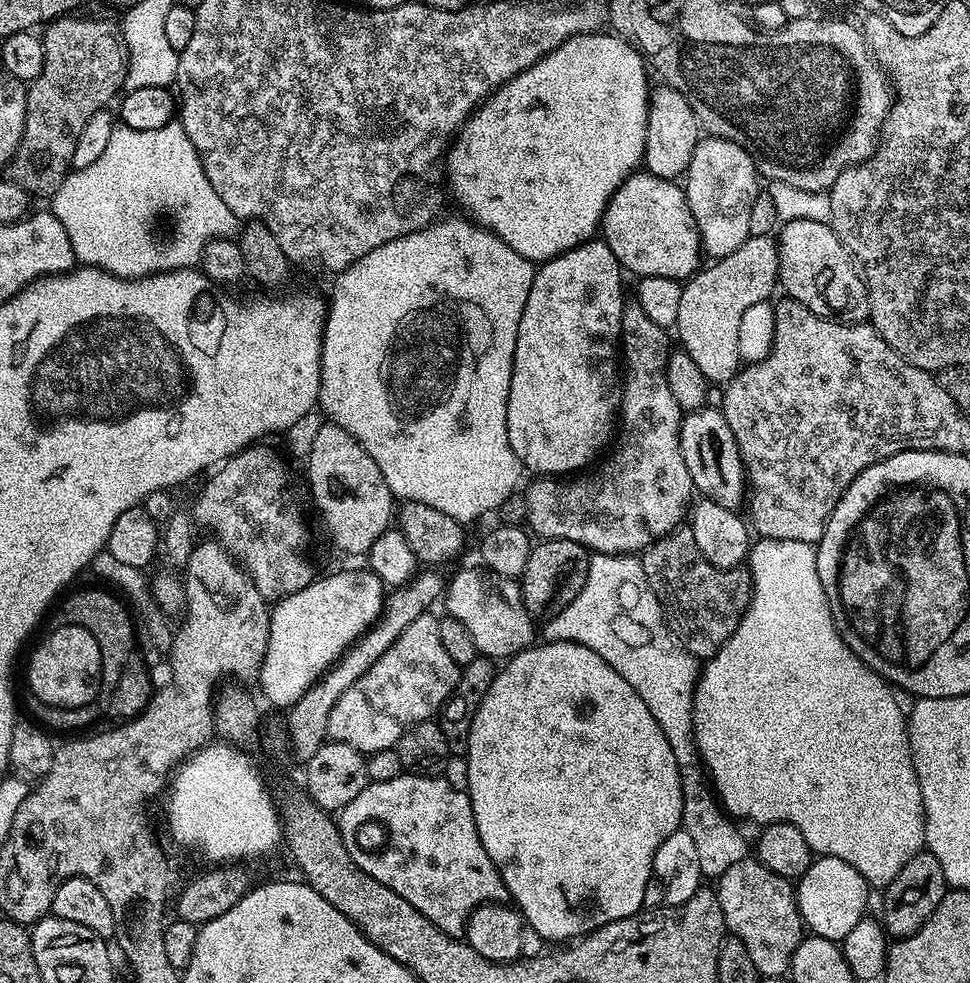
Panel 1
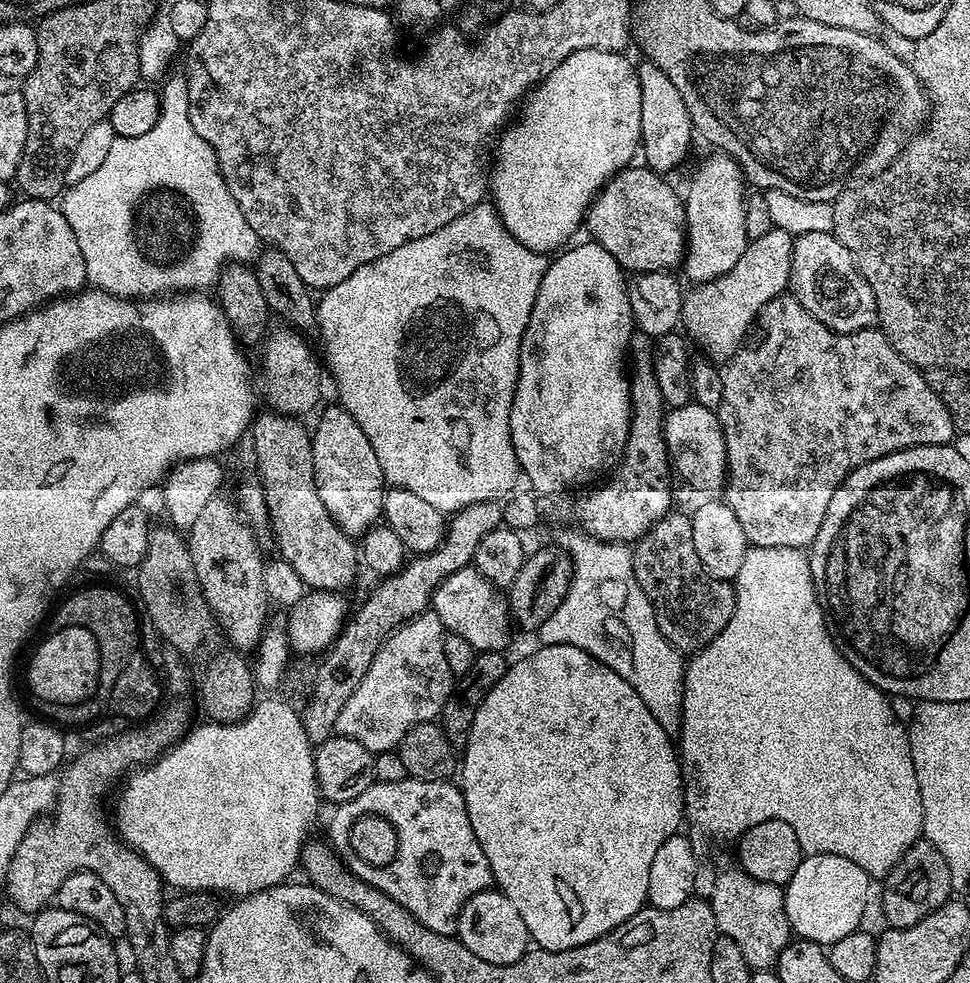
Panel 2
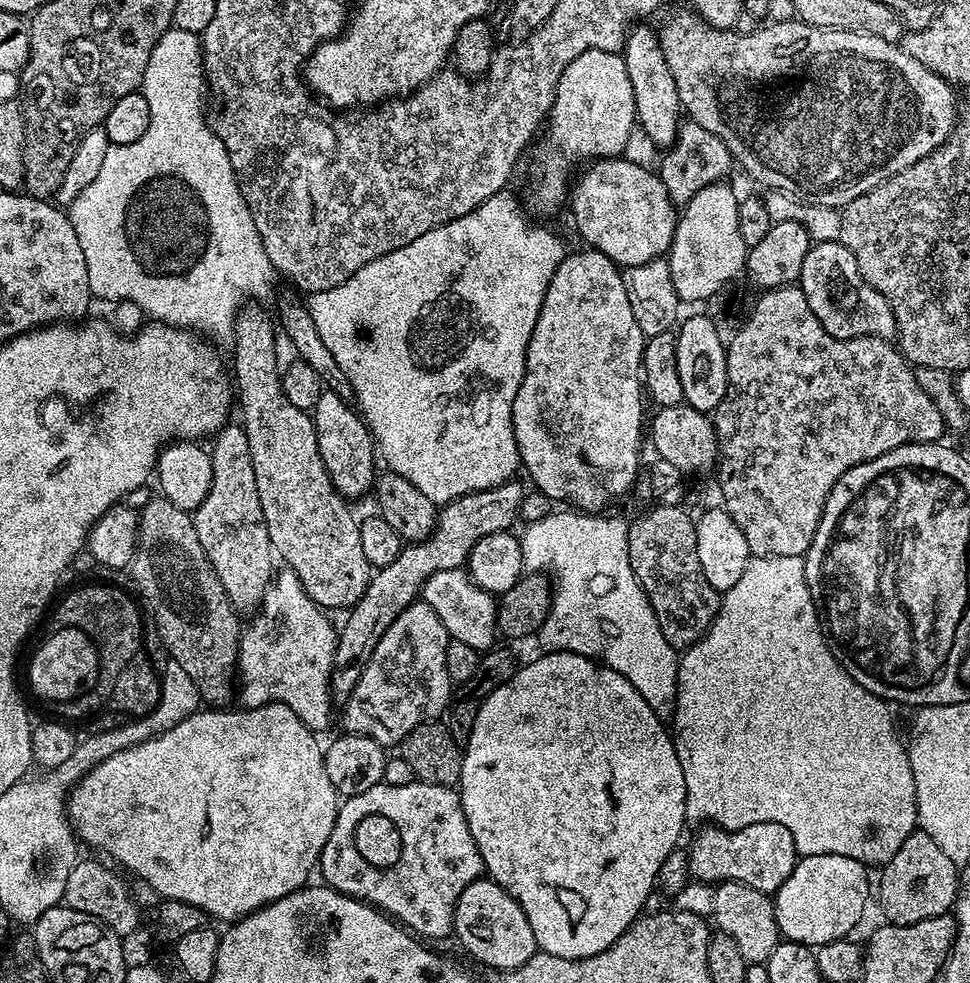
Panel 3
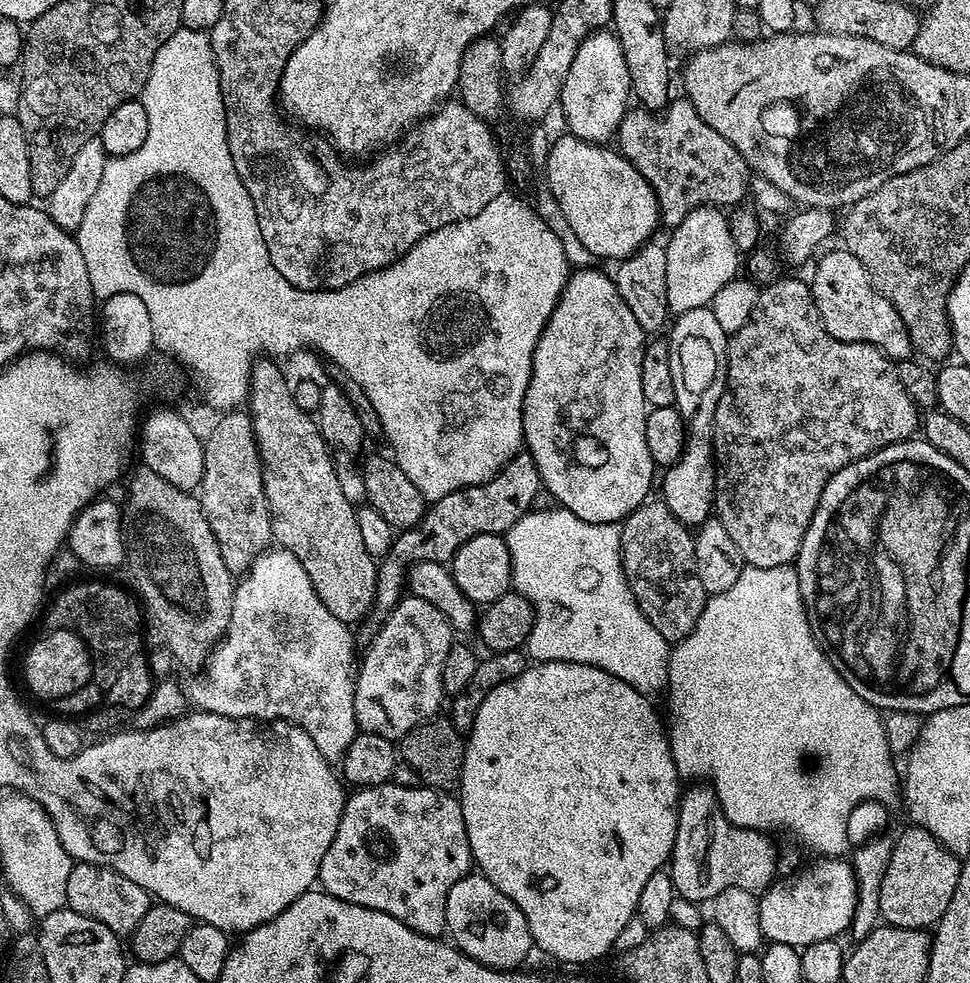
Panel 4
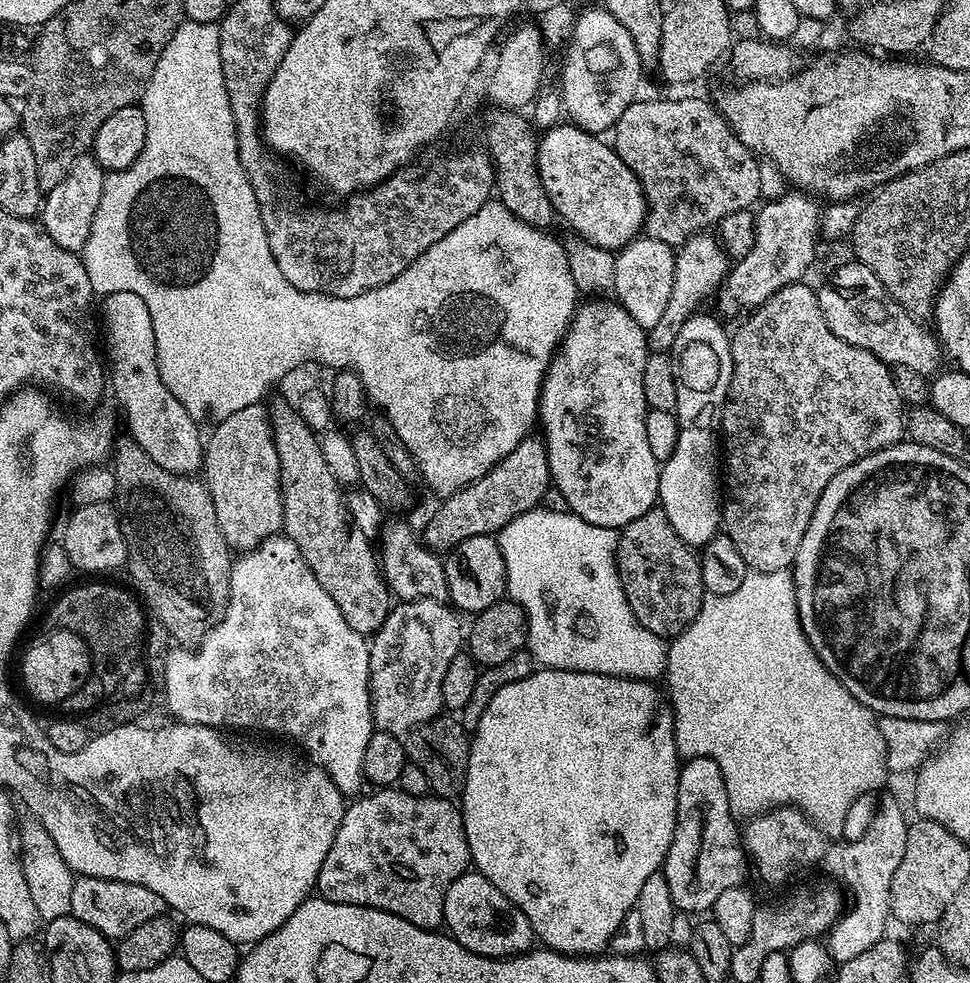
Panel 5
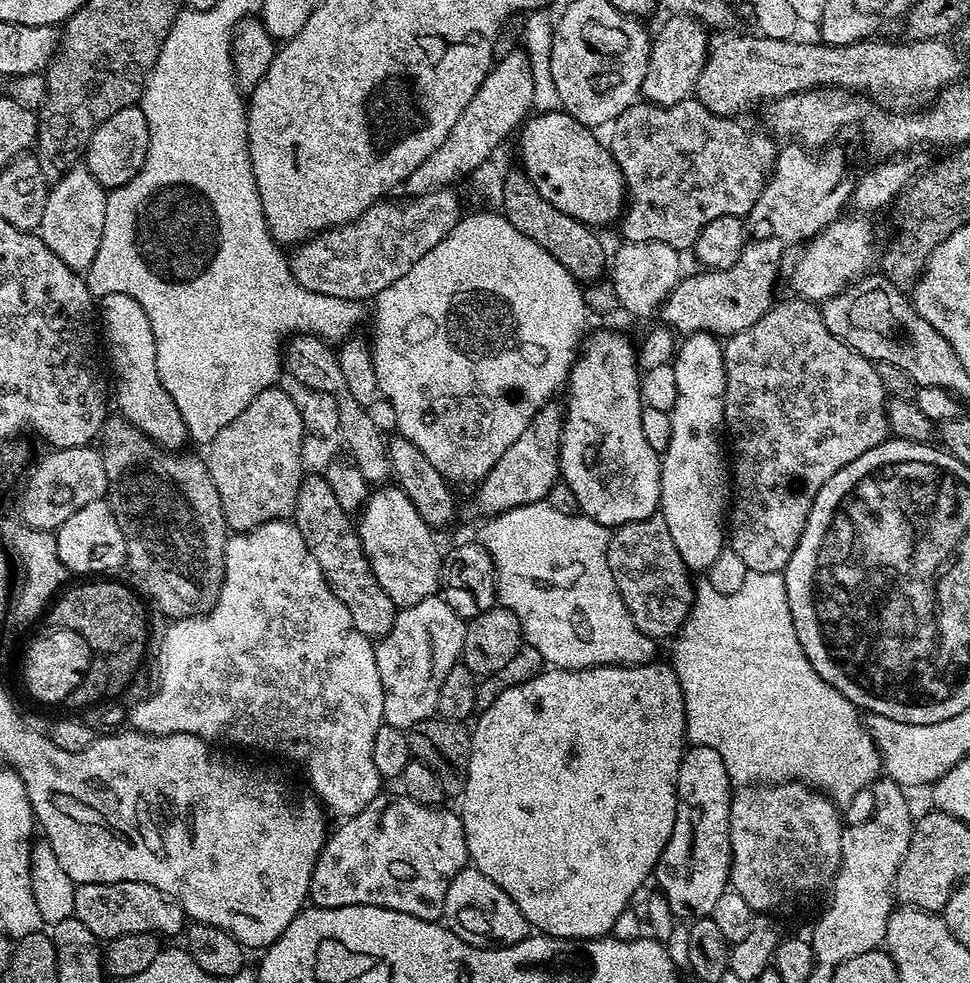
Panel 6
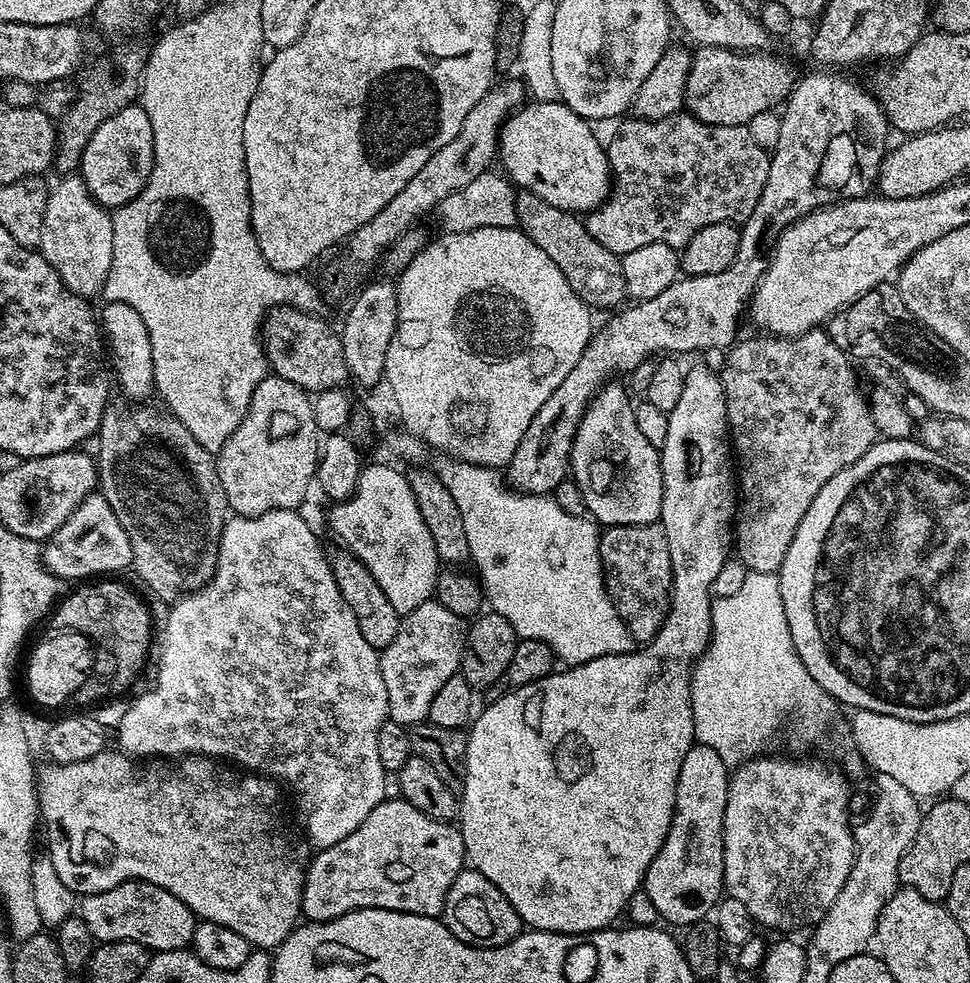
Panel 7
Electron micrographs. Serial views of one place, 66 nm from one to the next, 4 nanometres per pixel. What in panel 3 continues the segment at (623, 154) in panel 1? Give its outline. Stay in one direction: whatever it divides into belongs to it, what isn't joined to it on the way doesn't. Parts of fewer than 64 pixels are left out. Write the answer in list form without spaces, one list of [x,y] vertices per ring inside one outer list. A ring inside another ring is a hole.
[[[586,50],[586,54],[578,54],[570,66],[566,66],[566,74],[558,82],[556,97],[552,109],[548,111],[546,132],[548,141],[532,168],[532,204],[540,212],[556,212],[566,204],[566,189],[569,187],[568,167],[572,160],[595,162],[605,158],[616,158],[628,144],[632,136],[632,128],[637,127],[636,107],[634,106],[634,90],[630,86],[630,74],[626,74],[623,55],[606,50]]]

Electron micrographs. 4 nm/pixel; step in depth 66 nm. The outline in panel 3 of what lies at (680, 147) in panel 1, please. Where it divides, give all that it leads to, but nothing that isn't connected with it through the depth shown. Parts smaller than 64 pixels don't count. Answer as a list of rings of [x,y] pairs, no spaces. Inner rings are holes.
[[[637,23],[629,31],[622,55],[626,74],[630,74],[630,86],[634,90],[634,106],[639,131],[644,131],[645,138],[650,143],[657,144],[660,150],[667,150],[676,141],[682,123],[678,86],[674,86],[674,74],[670,74],[670,66],[666,66],[657,29],[647,28],[644,24],[647,23]]]

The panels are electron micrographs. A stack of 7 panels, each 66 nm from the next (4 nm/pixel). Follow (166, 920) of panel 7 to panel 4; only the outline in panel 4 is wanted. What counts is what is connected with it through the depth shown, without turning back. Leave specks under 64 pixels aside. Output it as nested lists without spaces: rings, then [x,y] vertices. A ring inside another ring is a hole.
[[[73,863],[70,878],[66,883],[66,904],[78,914],[86,914],[86,918],[94,918],[94,922],[102,922],[113,934],[121,938],[131,937],[132,932],[146,918],[146,910],[150,907],[150,897],[138,882],[130,882],[130,878],[122,878],[109,868],[97,864]]]

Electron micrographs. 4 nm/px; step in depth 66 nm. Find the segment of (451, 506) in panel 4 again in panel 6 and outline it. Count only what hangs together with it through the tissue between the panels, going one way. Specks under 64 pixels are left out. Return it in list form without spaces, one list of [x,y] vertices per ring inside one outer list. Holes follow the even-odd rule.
[[[556,402],[545,404],[542,410],[538,410],[538,414],[534,414],[534,418],[530,418],[530,426],[526,426],[526,430],[522,430],[521,436],[508,447],[506,454],[502,454],[502,458],[498,458],[498,462],[494,462],[494,466],[484,475],[483,480],[475,485],[476,508],[481,512],[481,517],[499,516],[501,512],[511,508],[539,504],[549,499],[548,495],[551,494],[556,480],[558,484],[561,479],[560,443],[562,442],[563,425],[564,410],[559,403],[556,405]]]

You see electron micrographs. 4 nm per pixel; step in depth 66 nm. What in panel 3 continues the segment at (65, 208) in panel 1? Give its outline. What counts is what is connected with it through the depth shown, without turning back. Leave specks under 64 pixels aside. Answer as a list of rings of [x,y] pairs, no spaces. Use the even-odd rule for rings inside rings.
[[[175,26],[164,32],[150,54],[142,91],[146,102],[150,102],[150,126],[146,126],[146,134],[142,134],[138,142],[130,142],[126,146],[117,144],[109,146],[106,158],[98,169],[98,178],[94,178],[94,182],[90,182],[90,186],[86,186],[86,190],[82,190],[82,194],[78,194],[78,198],[74,198],[70,206],[74,234],[78,234],[78,242],[82,242],[82,255],[86,257],[86,274],[90,274],[90,290],[97,301],[129,300],[137,303],[145,317],[161,324],[171,324],[174,328],[191,330],[205,337],[212,335],[231,337],[236,313],[248,302],[244,300],[253,296],[256,299],[253,301],[260,302],[263,296],[270,295],[272,279],[277,279],[278,273],[262,246],[258,226],[254,226],[254,218],[250,214],[250,206],[246,206],[246,198],[240,193],[241,183],[236,179],[234,170],[230,166],[226,146],[212,131],[212,125],[206,119],[206,81],[201,37],[190,30],[182,30]]]

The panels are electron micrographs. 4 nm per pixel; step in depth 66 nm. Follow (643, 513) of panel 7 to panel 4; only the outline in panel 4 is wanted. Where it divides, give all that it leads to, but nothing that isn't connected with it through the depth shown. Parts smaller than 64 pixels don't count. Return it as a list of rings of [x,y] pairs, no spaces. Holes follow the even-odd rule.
[[[596,266],[585,267],[573,271],[568,277],[566,286],[542,330],[536,343],[532,359],[530,382],[524,395],[524,448],[532,456],[534,466],[538,466],[540,482],[545,493],[553,496],[559,507],[570,514],[582,518],[582,522],[595,524],[620,524],[634,510],[641,508],[653,495],[652,475],[658,471],[658,465],[650,454],[650,446],[646,446],[646,418],[649,414],[648,403],[642,394],[642,354],[646,343],[646,334],[642,326],[638,326],[638,318],[634,318],[630,306],[622,302],[622,294],[618,294],[618,286],[611,275],[599,272]]]

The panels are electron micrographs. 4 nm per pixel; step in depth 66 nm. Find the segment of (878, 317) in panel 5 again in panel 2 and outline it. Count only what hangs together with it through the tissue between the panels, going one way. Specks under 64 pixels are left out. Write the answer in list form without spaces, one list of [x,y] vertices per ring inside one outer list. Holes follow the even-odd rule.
[[[831,232],[802,233],[792,241],[792,269],[788,279],[795,296],[818,322],[835,332],[857,332],[877,323],[876,299],[856,268],[856,260]]]

